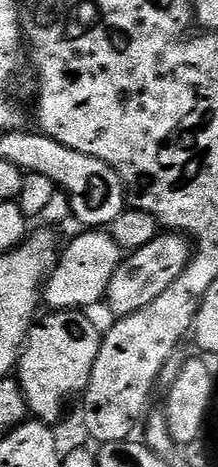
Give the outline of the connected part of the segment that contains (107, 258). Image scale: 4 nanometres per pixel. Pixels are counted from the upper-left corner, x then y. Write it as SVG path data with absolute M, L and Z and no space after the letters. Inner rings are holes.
M87 228L67 247L62 247L57 261L44 285L42 301L52 311L64 308L91 308L95 298L106 299L107 289L121 261L121 247L111 239L110 233L99 228Z

